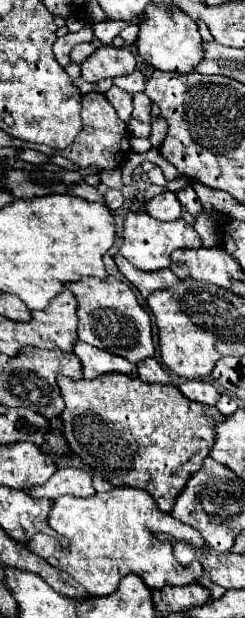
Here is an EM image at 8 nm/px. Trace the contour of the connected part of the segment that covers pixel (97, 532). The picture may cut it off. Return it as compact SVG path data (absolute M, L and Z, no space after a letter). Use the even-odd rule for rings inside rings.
M112 488L110 492L98 492L92 498L62 496L54 502L50 526L58 534L68 536L70 546L62 548L58 540L50 536L34 536L28 548L54 568L72 576L90 596L114 594L126 574L140 576L152 590L186 586L200 580L202 570L198 568L198 562L192 562L192 566L182 566L172 556L172 542L162 542L156 536L162 532L172 538L186 540L196 548L206 548L206 542L192 528L174 520L172 514L162 512L152 496L144 490Z

